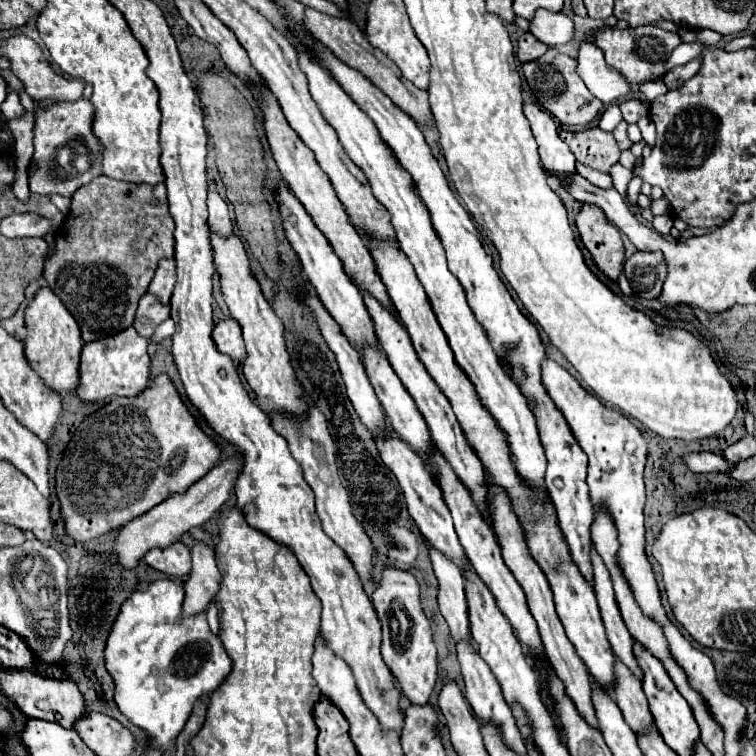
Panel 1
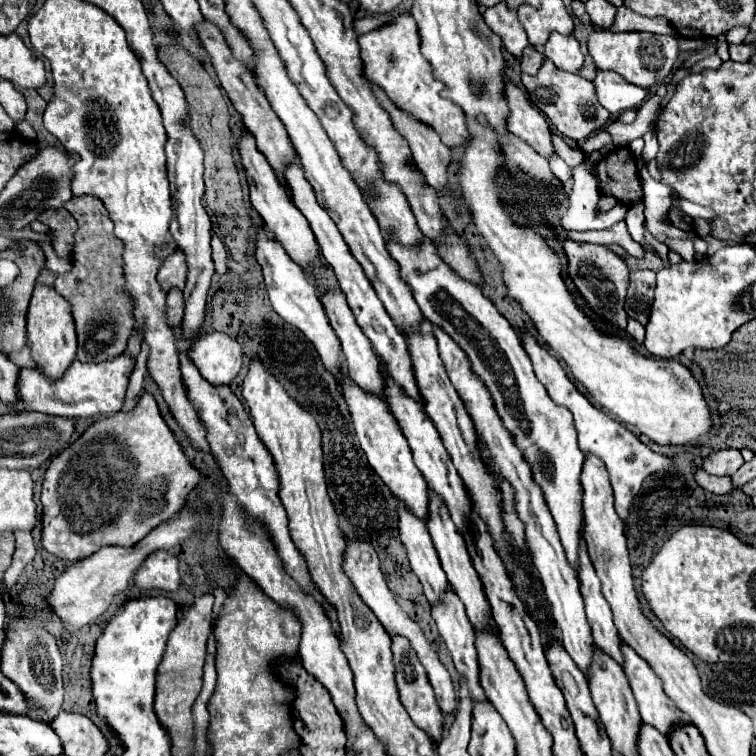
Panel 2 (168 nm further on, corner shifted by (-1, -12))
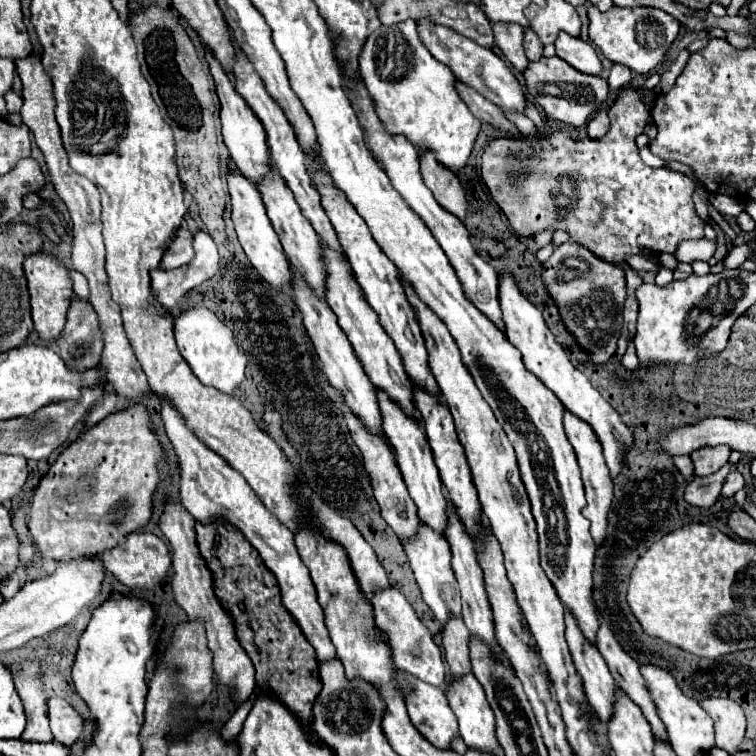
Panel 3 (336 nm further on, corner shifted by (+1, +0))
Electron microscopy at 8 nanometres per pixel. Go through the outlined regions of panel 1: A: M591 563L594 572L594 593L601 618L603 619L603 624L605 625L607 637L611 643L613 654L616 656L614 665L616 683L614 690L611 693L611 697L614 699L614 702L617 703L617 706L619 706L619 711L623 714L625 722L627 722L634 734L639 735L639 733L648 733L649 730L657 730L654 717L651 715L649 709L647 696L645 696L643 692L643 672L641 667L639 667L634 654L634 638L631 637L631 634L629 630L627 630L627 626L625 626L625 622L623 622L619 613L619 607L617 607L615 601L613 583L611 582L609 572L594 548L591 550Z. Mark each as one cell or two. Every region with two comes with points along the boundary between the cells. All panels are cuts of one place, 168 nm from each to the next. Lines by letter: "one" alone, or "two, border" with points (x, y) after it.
A: two, border (616, 659), (629, 670), (641, 681)

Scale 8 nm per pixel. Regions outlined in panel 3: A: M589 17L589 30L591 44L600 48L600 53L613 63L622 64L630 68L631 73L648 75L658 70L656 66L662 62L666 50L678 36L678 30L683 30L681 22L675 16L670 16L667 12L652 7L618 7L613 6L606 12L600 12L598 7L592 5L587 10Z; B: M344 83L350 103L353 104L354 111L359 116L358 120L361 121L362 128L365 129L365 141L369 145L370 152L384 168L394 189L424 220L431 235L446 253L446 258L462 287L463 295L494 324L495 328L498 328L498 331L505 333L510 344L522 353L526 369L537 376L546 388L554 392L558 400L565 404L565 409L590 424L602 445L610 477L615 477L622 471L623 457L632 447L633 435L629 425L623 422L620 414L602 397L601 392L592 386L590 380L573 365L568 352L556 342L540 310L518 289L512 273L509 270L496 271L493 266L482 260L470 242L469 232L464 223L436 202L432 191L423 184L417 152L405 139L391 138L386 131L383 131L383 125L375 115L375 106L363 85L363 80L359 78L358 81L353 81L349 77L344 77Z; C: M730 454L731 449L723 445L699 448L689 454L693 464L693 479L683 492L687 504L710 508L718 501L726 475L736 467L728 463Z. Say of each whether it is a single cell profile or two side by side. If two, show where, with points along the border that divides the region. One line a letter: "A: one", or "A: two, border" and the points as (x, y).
A: one
B: two, border (497, 271), (497, 299), (505, 332)
C: two, border (727, 463), (724, 463), (717, 470), (705, 476), (693, 477)

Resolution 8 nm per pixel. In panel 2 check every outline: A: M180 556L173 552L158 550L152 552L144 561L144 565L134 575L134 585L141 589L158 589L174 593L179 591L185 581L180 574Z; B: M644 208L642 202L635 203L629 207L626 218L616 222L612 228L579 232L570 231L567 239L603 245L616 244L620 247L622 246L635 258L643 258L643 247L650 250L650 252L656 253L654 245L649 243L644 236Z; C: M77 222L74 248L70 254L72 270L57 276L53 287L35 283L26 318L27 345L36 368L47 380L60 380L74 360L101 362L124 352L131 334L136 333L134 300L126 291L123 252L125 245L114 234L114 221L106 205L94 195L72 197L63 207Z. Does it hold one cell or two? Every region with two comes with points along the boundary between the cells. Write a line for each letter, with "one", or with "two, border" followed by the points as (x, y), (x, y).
A: one
B: two, border (624, 219), (625, 227), (630, 236), (642, 247)
C: two, border (53, 287), (70, 305), (70, 313), (76, 332), (76, 359)

